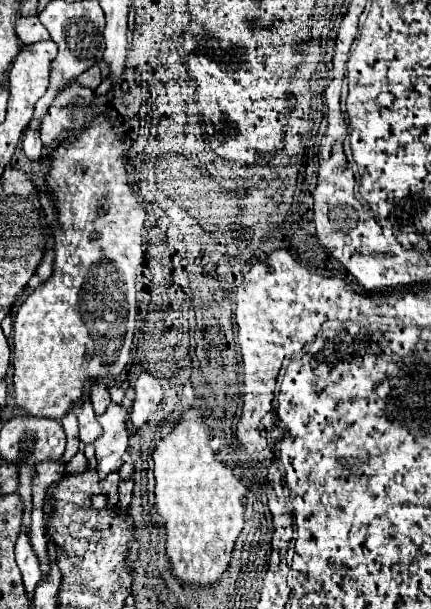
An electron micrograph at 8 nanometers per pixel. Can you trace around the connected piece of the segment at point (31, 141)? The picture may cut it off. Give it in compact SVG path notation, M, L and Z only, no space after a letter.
M26 127L24 131L24 139L22 139L22 147L26 157L30 159L40 159L42 157L42 141L40 141L40 133L32 127Z

